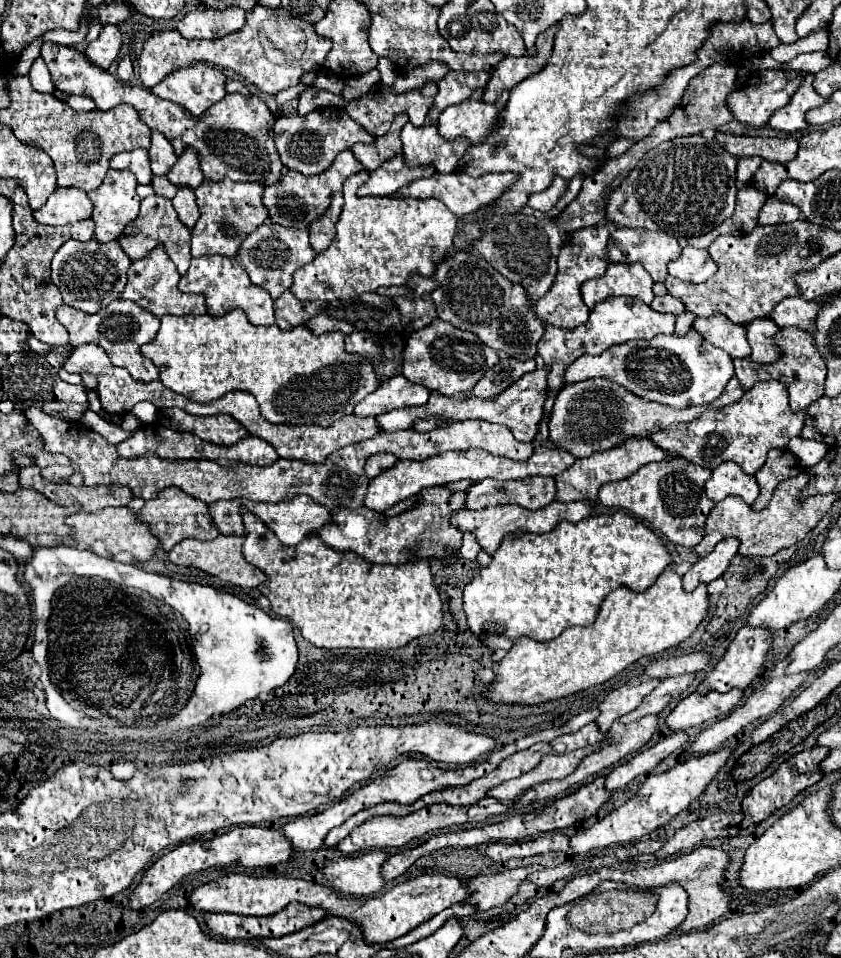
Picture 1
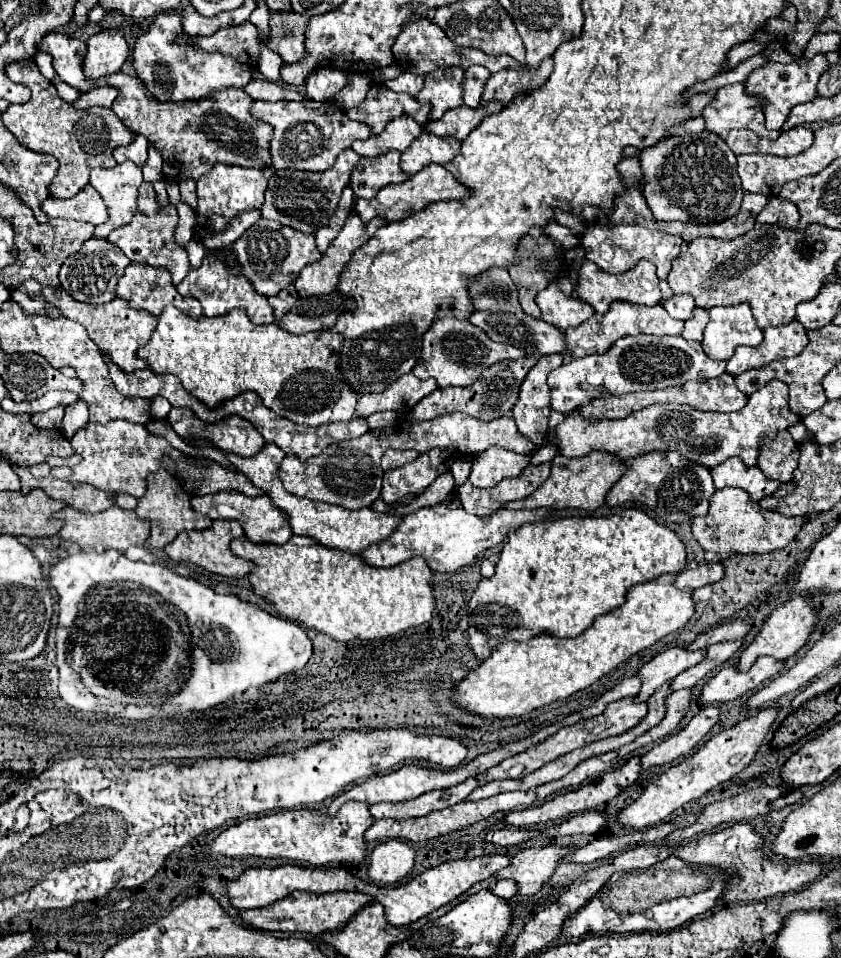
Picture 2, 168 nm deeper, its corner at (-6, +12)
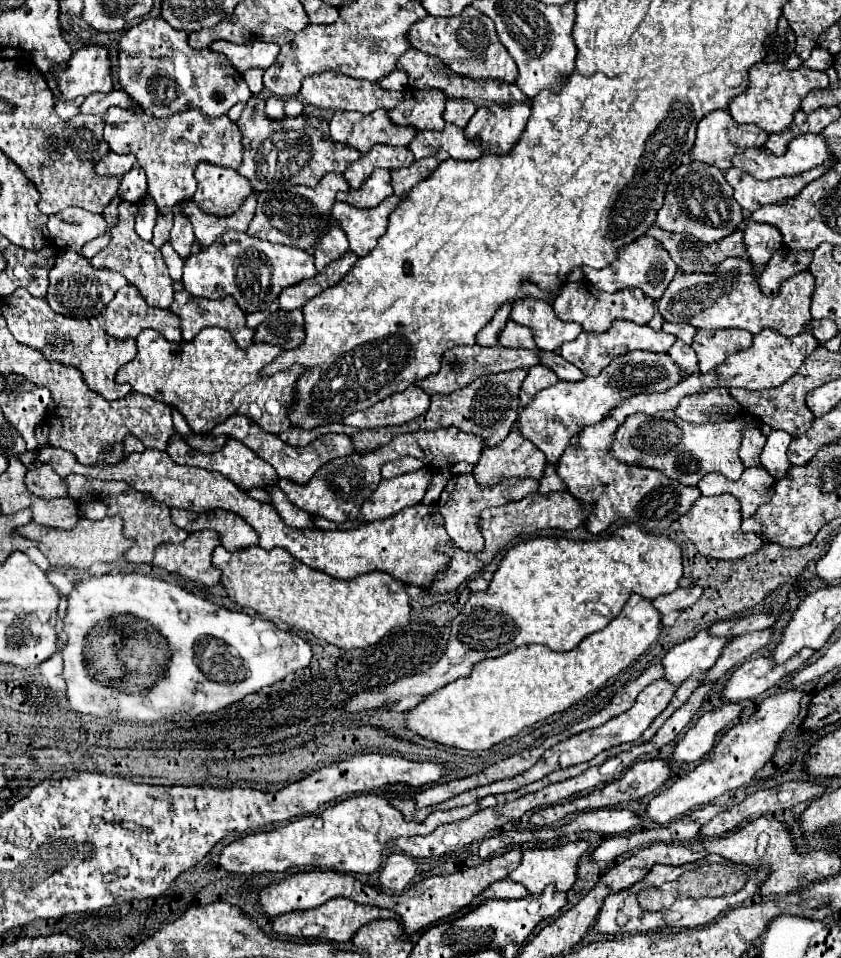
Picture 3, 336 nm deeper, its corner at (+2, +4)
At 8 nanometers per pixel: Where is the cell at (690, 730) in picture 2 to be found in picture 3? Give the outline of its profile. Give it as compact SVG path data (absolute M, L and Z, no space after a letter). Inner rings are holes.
M725 703L713 711L703 713L697 723L683 735L683 739L673 747L671 761L691 763L701 759L715 745L715 737L741 715L741 705Z

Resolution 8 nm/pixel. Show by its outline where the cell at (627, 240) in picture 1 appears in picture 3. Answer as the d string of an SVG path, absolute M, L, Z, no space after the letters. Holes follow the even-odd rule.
M639 237L637 241L621 247L617 251L617 259L605 267L605 269L593 269L593 267L581 267L583 275L593 283L593 287L601 289L601 291L607 291L607 293L615 293L615 291L621 291L621 289L633 289L633 287L639 287L643 289L643 293L647 293L649 297L653 299L659 299L661 293L667 289L669 281L673 279L675 271L677 271L677 265L675 261L669 257L669 253L661 247L661 243L657 243L653 237Z

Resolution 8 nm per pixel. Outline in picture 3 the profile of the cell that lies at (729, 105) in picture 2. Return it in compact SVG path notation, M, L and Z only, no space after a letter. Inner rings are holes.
M717 109L717 111L705 115L699 121L699 125L697 125L697 141L693 145L691 157L697 159L697 161L713 163L713 165L721 167L721 171L725 173L725 169L731 165L729 163L729 157L733 153L739 153L743 147L761 147L761 145L767 143L767 139L769 139L769 133L765 133L761 127L757 127L757 125L737 125L733 121L729 109Z

